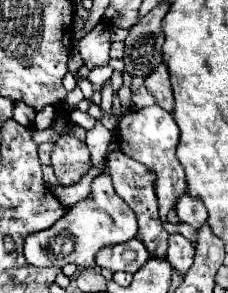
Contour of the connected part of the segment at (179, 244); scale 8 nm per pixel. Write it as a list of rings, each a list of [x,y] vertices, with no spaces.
[[[170,234],[166,258],[174,270],[178,270],[180,274],[186,274],[188,266],[192,264],[192,254],[194,254],[194,246],[188,238],[184,238],[182,234]]]

